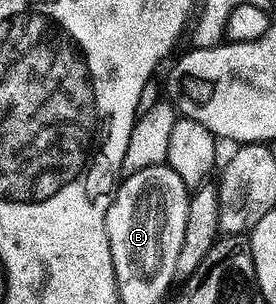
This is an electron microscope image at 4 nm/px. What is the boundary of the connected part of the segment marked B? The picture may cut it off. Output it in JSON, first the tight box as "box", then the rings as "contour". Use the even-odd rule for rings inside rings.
{"box":[108,164,190,283],"contour":[[[167,164],[131,175],[117,190],[108,213],[108,235],[114,258],[144,258],[144,262],[156,258],[158,264],[154,262],[152,280],[175,283],[178,258],[186,240],[189,201],[190,187]]]}

